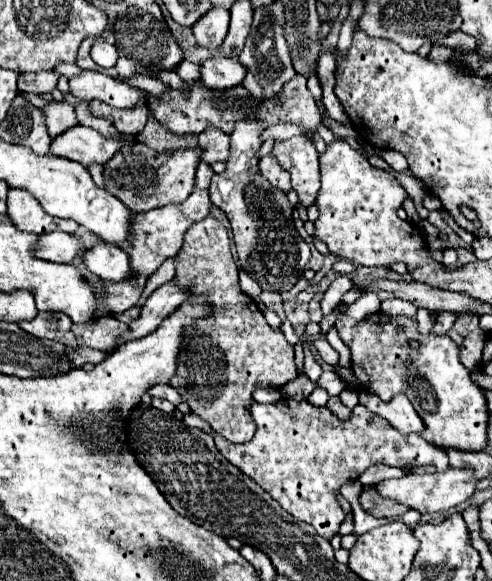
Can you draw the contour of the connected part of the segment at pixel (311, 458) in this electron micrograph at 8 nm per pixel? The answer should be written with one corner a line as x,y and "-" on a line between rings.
282,398
274,404
254,402
250,412
258,430
256,436
246,444
220,440
210,424
200,420
196,414
186,414
184,424
212,434
218,452
228,462
238,466
246,476
262,486
288,514
312,524
326,540
338,534
340,524
346,518
346,512
336,500
336,492
344,482
356,480
370,466
386,464
398,468
416,468
422,464
434,464
440,472
450,468
448,454
442,448
428,444
418,434
400,434
396,428
392,428
392,424
388,424
388,420
368,412
368,408
362,404
354,408
348,422
338,420
328,408
316,408
306,400
298,402
292,398

